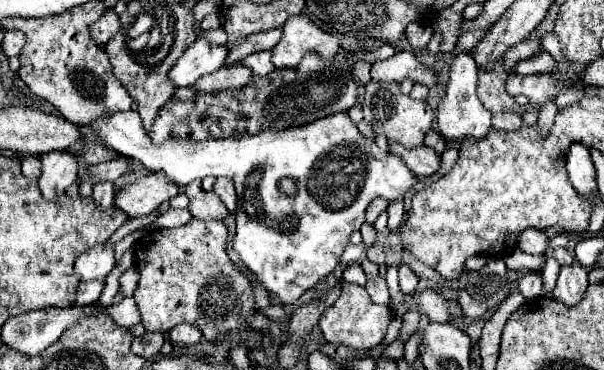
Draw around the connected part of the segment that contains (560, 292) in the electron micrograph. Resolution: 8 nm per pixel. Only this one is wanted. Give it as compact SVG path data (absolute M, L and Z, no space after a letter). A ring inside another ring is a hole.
M574 262L571 266L563 266L557 278L557 286L553 290L553 298L563 302L565 306L577 306L585 292L587 292L587 270L579 263Z

